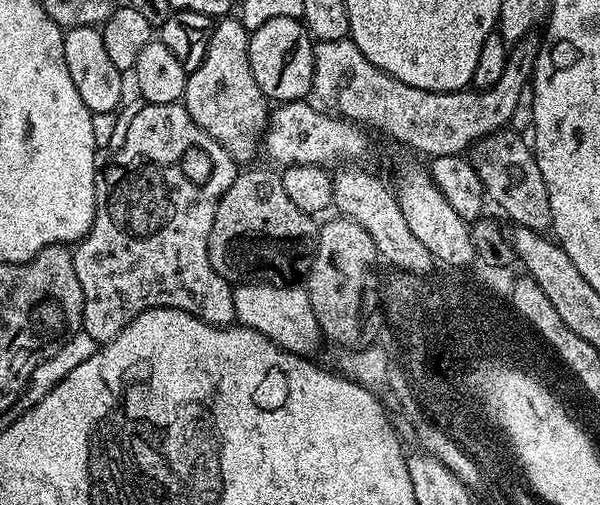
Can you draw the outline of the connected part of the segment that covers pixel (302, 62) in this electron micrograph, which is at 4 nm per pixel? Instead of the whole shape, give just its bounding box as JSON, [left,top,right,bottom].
[249,17,314,104]

